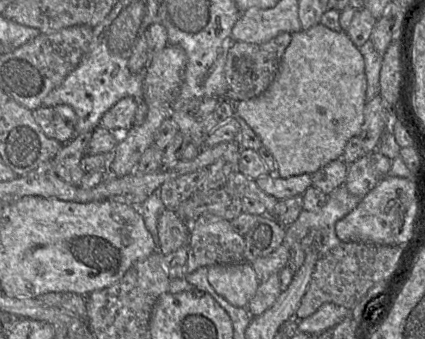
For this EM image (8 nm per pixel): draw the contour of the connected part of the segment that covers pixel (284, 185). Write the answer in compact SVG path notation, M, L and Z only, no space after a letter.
M308 173L282 178L277 174L266 174L255 179L258 187L278 201L296 195L303 195L312 186L312 177Z

